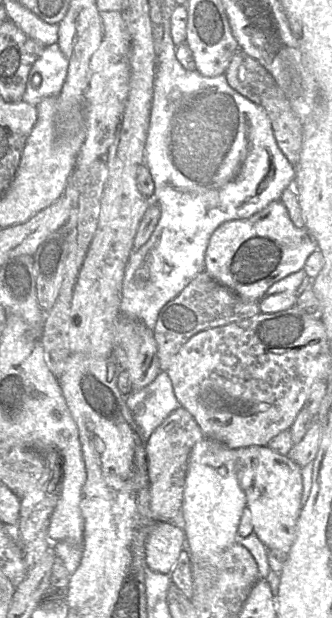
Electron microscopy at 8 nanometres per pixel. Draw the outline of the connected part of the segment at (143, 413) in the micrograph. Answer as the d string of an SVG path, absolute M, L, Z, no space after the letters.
M161 371L148 386L126 396L126 404L145 440L148 440L155 429L181 406L174 393L171 379L164 371Z

